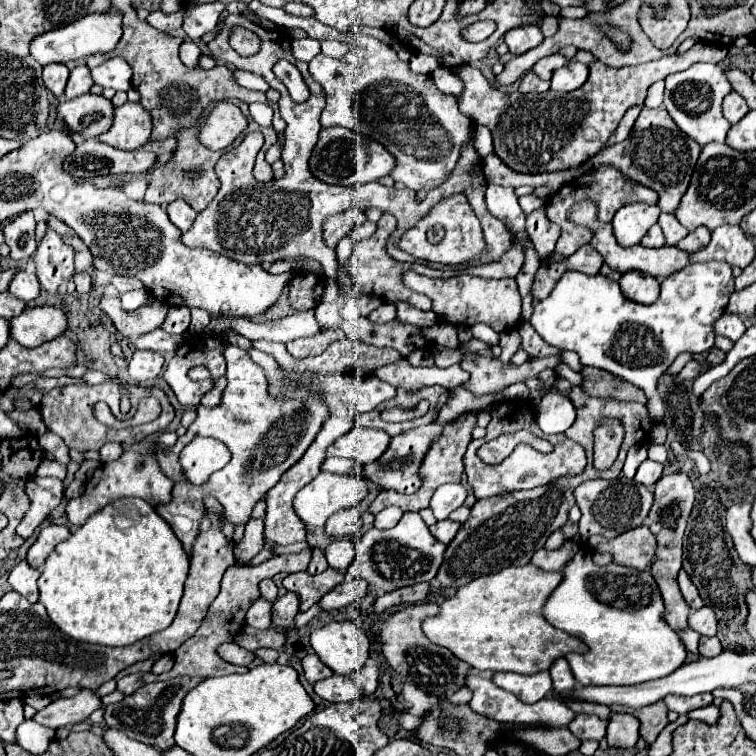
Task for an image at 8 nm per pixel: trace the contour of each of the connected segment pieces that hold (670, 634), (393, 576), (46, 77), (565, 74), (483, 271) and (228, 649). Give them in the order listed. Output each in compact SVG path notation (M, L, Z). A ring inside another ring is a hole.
M585 551L575 553L575 557L563 569L563 579L559 587L547 597L543 607L545 619L573 635L579 637L589 651L587 653L567 653L565 659L573 671L575 681L581 687L587 685L637 685L653 679L661 679L685 663L685 647L679 641L677 633L667 625L663 617L663 599L659 587L649 571L639 571L633 567L623 567L617 563L609 565L595 565L591 555Z
M405 513L401 517L401 521L393 527L393 529L369 529L363 533L361 541L355 543L355 559L353 563L349 565L347 573L351 577L361 577L365 581L369 581L371 585L375 587L381 587L383 591L393 591L393 589L399 589L399 587L407 587L407 585L415 585L415 583L421 583L421 581L433 581L441 563L443 563L443 553L445 553L445 547L443 543L439 543L431 533L429 533L429 527L423 523L423 519L419 517L419 513Z
M51 63L47 67L43 67L43 83L47 85L47 89L55 95L61 97L67 85L67 77L69 77L69 69L65 65L59 63Z
M569 61L559 71L553 73L551 89L553 91L575 91L587 81L587 75L589 75L589 69L585 63Z
M512 234L511 247L505 251L505 255L497 261L491 263L483 263L483 265L475 265L469 267L467 273L471 275L479 275L485 279L499 279L499 277L517 277L523 269L525 263L525 255L523 255L523 243L519 243L519 239Z
M223 643L223 645L219 647L219 657L221 657L223 661L227 661L227 663L245 665L245 667L255 659L255 655L253 655L251 651L239 647L237 643Z

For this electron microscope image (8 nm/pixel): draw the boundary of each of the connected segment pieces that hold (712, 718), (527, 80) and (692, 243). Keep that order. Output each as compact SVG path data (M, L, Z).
M707 705L707 707L701 707L697 711L691 711L689 719L697 719L697 721L705 721L705 723L715 723L719 717L719 709L715 705Z
M529 71L521 83L519 83L519 93L531 93L531 91L547 91L549 89L549 83L539 79L533 71Z
M699 227L699 229L691 231L685 239L681 239L677 243L677 247L683 249L683 251L687 251L687 253L695 253L701 247L705 247L709 243L709 239L711 239L711 231L707 227Z

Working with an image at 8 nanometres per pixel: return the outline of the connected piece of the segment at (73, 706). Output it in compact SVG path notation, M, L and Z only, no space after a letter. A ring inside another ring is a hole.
M81 689L77 695L69 699L51 701L45 709L37 711L35 721L45 727L59 729L65 725L75 725L85 721L101 705L103 705L101 697L93 689Z

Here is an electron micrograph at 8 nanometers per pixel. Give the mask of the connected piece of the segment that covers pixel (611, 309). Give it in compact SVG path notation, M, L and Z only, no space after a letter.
M709 261L709 263L689 263L683 267L683 271L675 271L675 275L669 275L661 283L661 295L651 305L639 305L623 297L617 281L603 277L603 275L583 275L577 271L565 273L551 295L547 299L541 299L535 303L535 311L531 315L533 329L553 347L575 351L583 365L597 367L603 371L609 371L613 375L619 375L621 379L627 379L627 383L633 383L641 387L647 395L647 409L651 411L651 417L655 423L665 421L665 405L659 393L655 391L657 379L661 373L675 361L679 353L705 353L713 347L713 325L723 315L729 295L735 291L733 287L733 273L727 263L721 261Z

